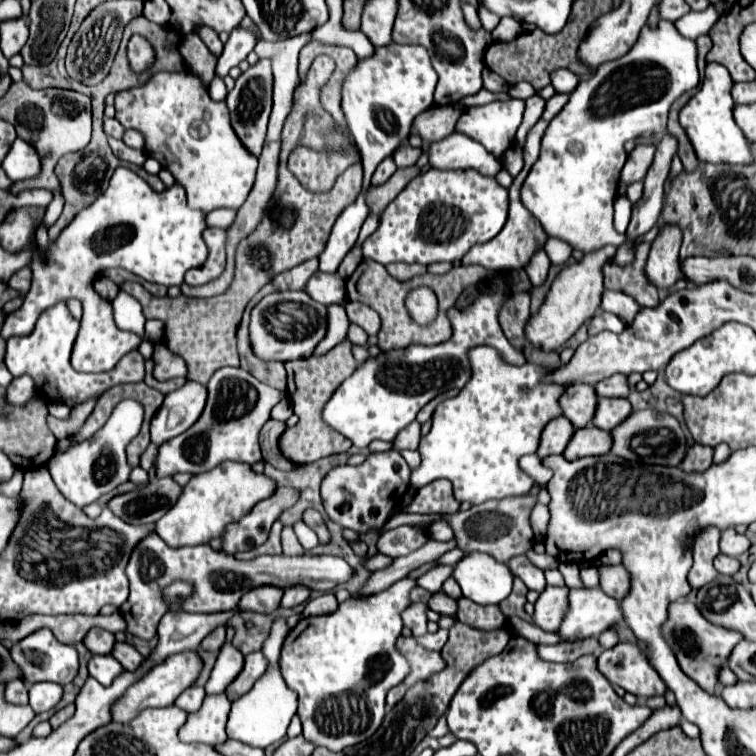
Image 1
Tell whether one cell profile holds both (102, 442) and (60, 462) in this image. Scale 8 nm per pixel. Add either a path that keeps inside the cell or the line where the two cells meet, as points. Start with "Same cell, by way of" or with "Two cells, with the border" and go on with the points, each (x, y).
Same cell, by way of (67, 462)

